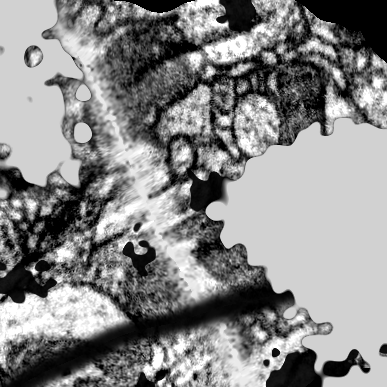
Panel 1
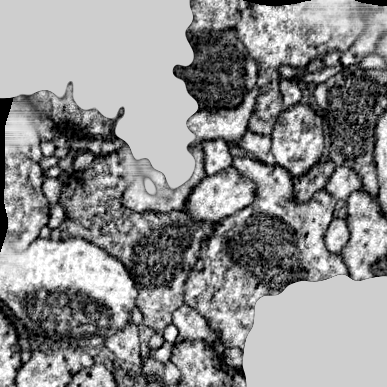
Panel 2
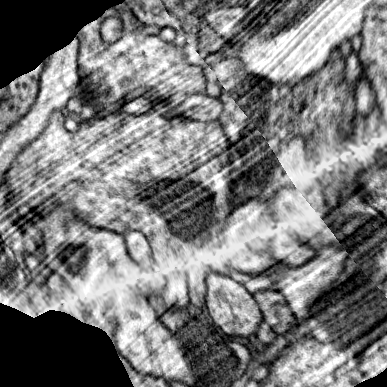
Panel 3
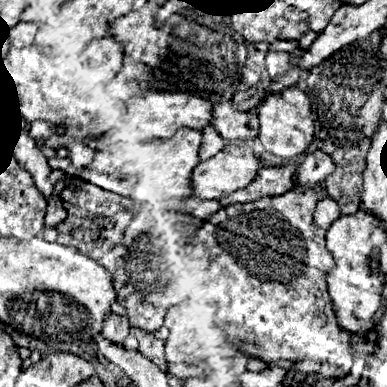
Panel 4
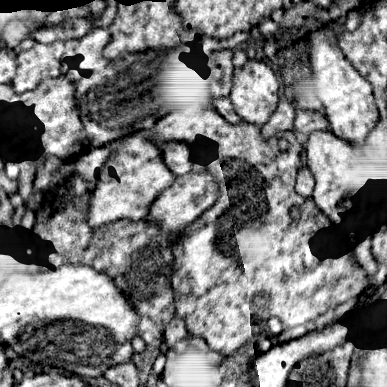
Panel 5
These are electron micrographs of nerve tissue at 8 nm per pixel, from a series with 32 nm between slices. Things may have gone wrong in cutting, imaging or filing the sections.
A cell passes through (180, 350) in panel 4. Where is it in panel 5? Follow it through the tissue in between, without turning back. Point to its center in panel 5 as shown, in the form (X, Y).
(175, 334)

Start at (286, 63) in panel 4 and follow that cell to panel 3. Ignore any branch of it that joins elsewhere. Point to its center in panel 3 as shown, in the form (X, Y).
(265, 336)

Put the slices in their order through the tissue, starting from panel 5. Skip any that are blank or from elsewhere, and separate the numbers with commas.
5, 1, 3, 2, 4

